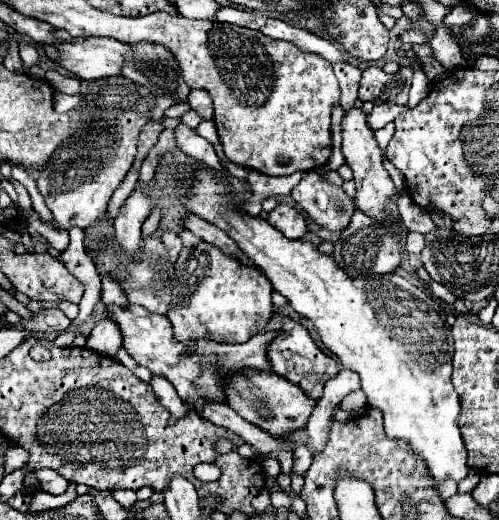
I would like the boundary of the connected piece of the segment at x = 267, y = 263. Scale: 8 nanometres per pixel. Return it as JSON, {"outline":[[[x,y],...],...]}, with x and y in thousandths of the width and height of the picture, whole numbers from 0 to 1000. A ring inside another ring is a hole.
{"outline":[[[405,327],[389,335],[389,354],[365,365],[369,373],[365,392],[377,396],[385,412],[449,442],[477,469],[477,477],[497,496],[505,496],[509,508],[517,508],[517,515],[545,542],[549,558],[573,569],[573,577],[597,604],[629,619],[653,669],[665,673],[689,704],[717,715],[725,731],[725,750],[737,769],[733,777],[741,785],[758,785],[770,796],[770,827],[778,842],[814,850],[822,865],[854,888],[858,908],[870,919],[878,923],[902,919],[914,927],[934,919],[942,900],[934,892],[934,862],[926,850],[926,835],[914,819],[922,796],[922,773],[902,735],[910,654],[902,627],[894,619],[886,577],[874,573],[862,562],[862,554],[838,550],[834,542],[822,542],[802,527],[766,527],[766,531],[741,527],[725,535],[693,531],[669,508],[669,496],[641,488],[625,465],[581,462],[557,438],[541,435],[533,423],[481,408],[473,396],[461,392],[457,381],[461,369],[465,365],[457,354],[433,350],[433,342],[421,331]]]}

